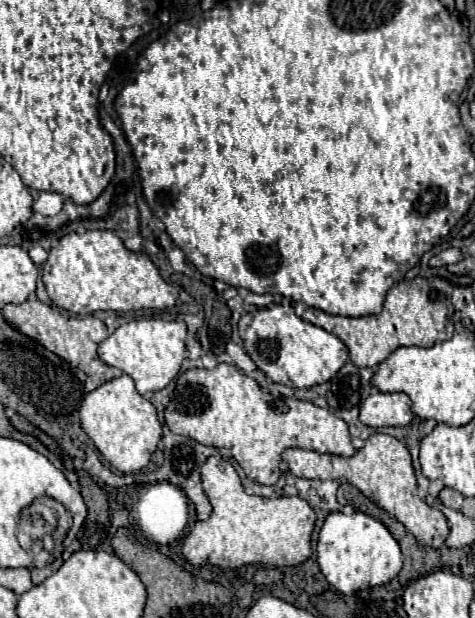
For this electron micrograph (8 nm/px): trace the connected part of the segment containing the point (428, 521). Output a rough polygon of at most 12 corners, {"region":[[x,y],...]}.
{"region":[[373,434],[351,458],[289,448],[299,478],[347,480],[419,544],[441,548],[447,518],[417,496],[411,454]]}

